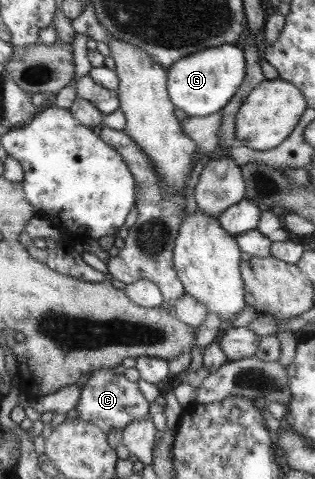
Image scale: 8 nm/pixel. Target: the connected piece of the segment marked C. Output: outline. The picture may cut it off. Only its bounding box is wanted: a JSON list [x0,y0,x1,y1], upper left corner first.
[75,368,149,434]

